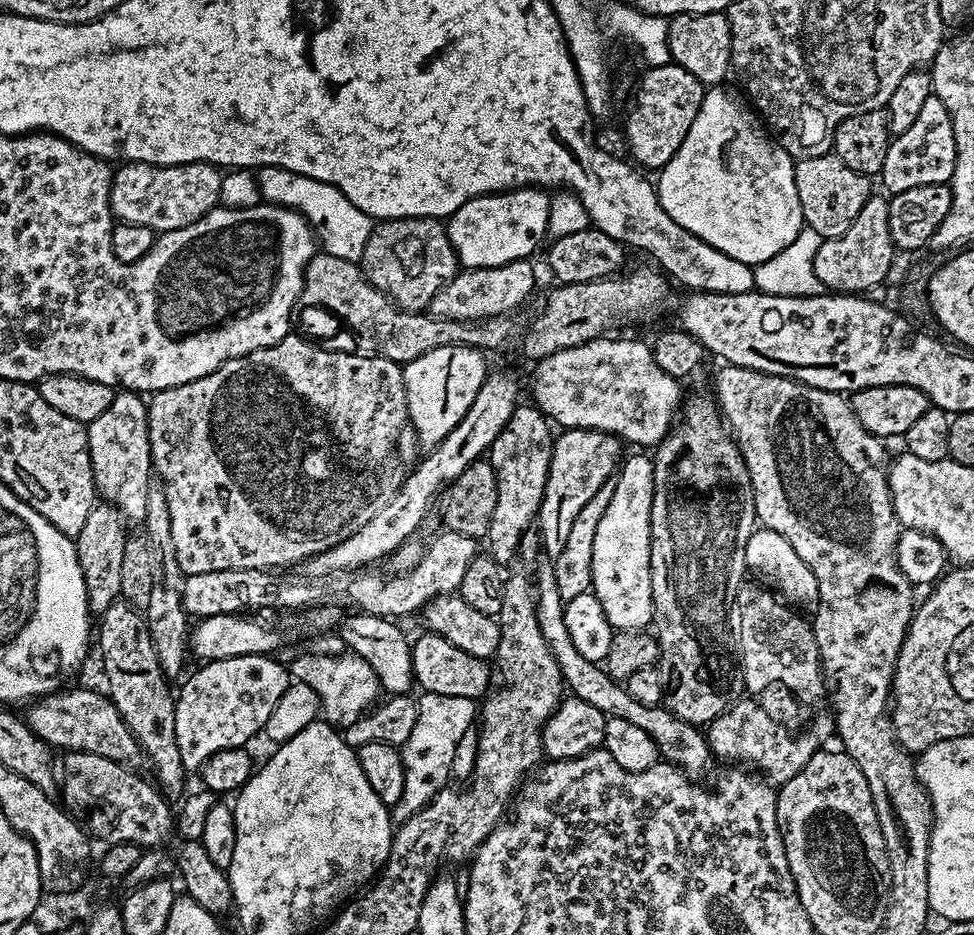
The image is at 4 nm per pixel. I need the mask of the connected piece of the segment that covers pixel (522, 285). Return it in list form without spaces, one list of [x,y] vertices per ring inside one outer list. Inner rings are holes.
[[[531,259],[515,260],[497,268],[465,268],[457,271],[455,278],[446,282],[446,286],[438,290],[438,294],[434,294],[427,311],[438,320],[463,320],[465,322],[493,320],[496,316],[512,314],[508,312],[514,311],[536,288],[536,272],[532,269],[532,263]]]

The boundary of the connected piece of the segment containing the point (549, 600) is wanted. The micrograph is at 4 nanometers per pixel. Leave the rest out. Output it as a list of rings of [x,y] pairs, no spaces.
[[[545,562],[537,570],[536,576],[534,572],[534,591],[538,626],[542,630],[542,638],[546,638],[571,695],[590,702],[590,706],[598,706],[598,710],[602,710],[609,718],[617,716],[626,718],[626,722],[634,722],[634,726],[646,730],[646,734],[654,738],[654,746],[667,763],[675,764],[689,778],[700,778],[696,776],[702,775],[707,770],[708,760],[710,761],[707,735],[697,725],[682,722],[663,706],[642,706],[642,702],[630,698],[627,687],[621,681],[612,679],[600,664],[592,664],[586,658],[582,658],[578,650],[574,650],[574,644],[570,642],[570,634],[566,631],[564,621],[566,601],[558,594],[558,582],[554,582],[551,563]]]

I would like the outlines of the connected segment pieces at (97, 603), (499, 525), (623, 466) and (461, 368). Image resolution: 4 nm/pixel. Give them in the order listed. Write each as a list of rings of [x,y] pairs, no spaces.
[[[100,502],[86,518],[86,526],[74,538],[78,566],[82,566],[82,578],[88,591],[88,606],[93,613],[102,614],[111,604],[120,600],[122,590],[122,553],[126,550],[126,538],[130,535],[126,521],[112,504]]]
[[[521,403],[514,409],[513,416],[490,449],[490,459],[498,478],[498,503],[494,505],[494,514],[490,518],[486,552],[501,566],[507,566],[518,555],[521,541],[526,536],[524,531],[531,524],[533,527],[539,517],[552,457],[554,432],[548,429],[550,421],[539,408],[528,404]]]
[[[646,455],[632,456],[619,465],[614,498],[594,533],[594,562],[590,591],[602,602],[606,618],[616,630],[644,630],[653,623],[650,582],[650,510],[654,494],[654,470]]]
[[[455,344],[454,346],[438,346],[418,358],[414,358],[410,363],[403,365],[404,369],[404,389],[406,390],[406,406],[408,407],[408,419],[411,431],[416,431],[416,436],[425,444],[425,449],[431,450],[462,422],[463,416],[470,410],[471,403],[478,394],[479,387],[482,386],[486,377],[484,370],[485,353],[478,348],[468,348],[465,344]]]

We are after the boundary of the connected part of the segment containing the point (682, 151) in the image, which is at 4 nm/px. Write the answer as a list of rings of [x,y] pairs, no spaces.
[[[712,86],[705,91],[702,106],[698,110],[698,118],[694,118],[694,126],[690,126],[690,130],[686,134],[682,146],[678,146],[674,158],[670,158],[670,162],[665,168],[659,169],[658,191],[662,210],[666,210],[666,214],[670,214],[670,218],[674,218],[674,222],[678,222],[678,226],[690,230],[690,234],[702,238],[722,254],[730,254],[730,258],[738,258],[738,262],[746,262],[755,266],[766,262],[782,251],[784,247],[790,245],[790,242],[794,242],[806,225],[802,206],[798,202],[798,186],[794,186],[794,170],[796,169],[794,157],[782,145],[776,143],[759,115],[750,107],[749,101],[739,91],[736,92],[731,92],[728,86]]]

